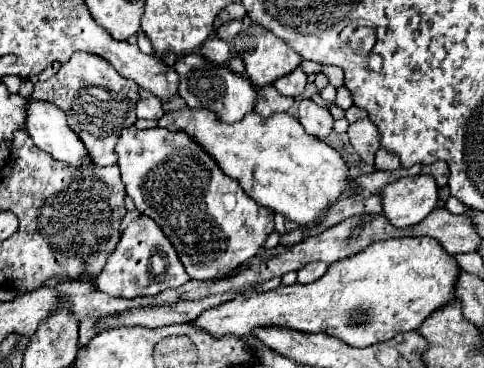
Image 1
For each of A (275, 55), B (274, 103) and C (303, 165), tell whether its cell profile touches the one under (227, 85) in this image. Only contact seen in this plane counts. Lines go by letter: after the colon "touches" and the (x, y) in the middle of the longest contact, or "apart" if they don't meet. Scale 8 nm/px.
A: touches (251, 81)
B: touches (256, 99)
C: touches (217, 117)

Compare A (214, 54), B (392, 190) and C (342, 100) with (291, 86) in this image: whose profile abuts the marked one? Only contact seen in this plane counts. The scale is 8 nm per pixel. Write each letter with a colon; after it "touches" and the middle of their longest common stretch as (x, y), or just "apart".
A: apart
B: apart
C: apart

